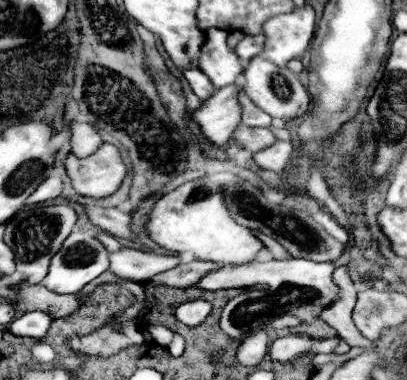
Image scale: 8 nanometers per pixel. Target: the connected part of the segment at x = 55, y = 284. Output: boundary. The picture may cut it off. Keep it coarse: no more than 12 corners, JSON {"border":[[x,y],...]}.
{"border":[[74,231],[42,283],[78,293],[108,269],[108,251]]}

